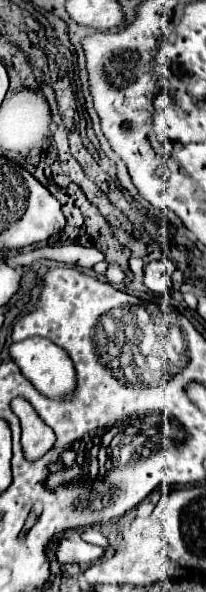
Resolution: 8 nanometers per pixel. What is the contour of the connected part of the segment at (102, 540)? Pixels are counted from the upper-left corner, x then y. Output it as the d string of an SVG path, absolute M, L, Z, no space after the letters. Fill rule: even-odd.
M94 525L94 527L84 527L84 529L80 531L80 537L82 537L84 541L94 543L94 545L100 545L100 547L106 547L106 545L108 545L106 537L100 533L100 525Z

